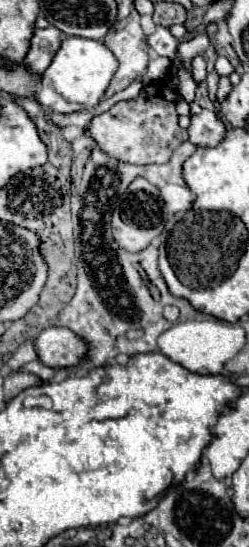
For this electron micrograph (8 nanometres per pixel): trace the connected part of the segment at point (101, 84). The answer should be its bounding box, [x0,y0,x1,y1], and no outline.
[35,36,119,114]

